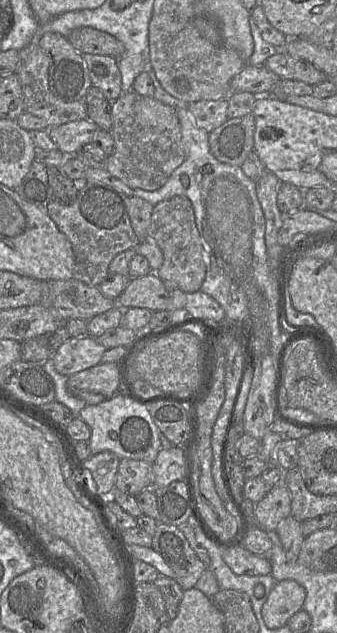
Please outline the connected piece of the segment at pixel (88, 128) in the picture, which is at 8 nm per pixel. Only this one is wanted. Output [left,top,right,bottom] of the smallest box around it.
[48,118,99,156]

